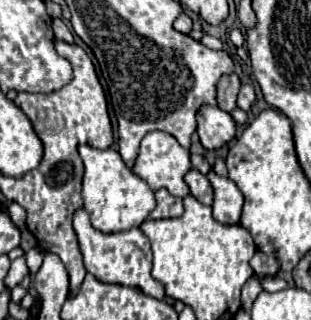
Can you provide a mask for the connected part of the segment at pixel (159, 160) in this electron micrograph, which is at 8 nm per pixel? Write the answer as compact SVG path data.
M154 130L154 132L148 132L144 136L144 140L140 144L140 154L138 154L138 160L136 160L134 168L132 168L132 172L138 174L144 182L148 182L148 186L152 190L166 188L172 196L184 198L184 196L190 194L190 188L184 182L184 174L190 168L192 168L192 164L190 164L190 150L188 148L182 148L172 134Z

